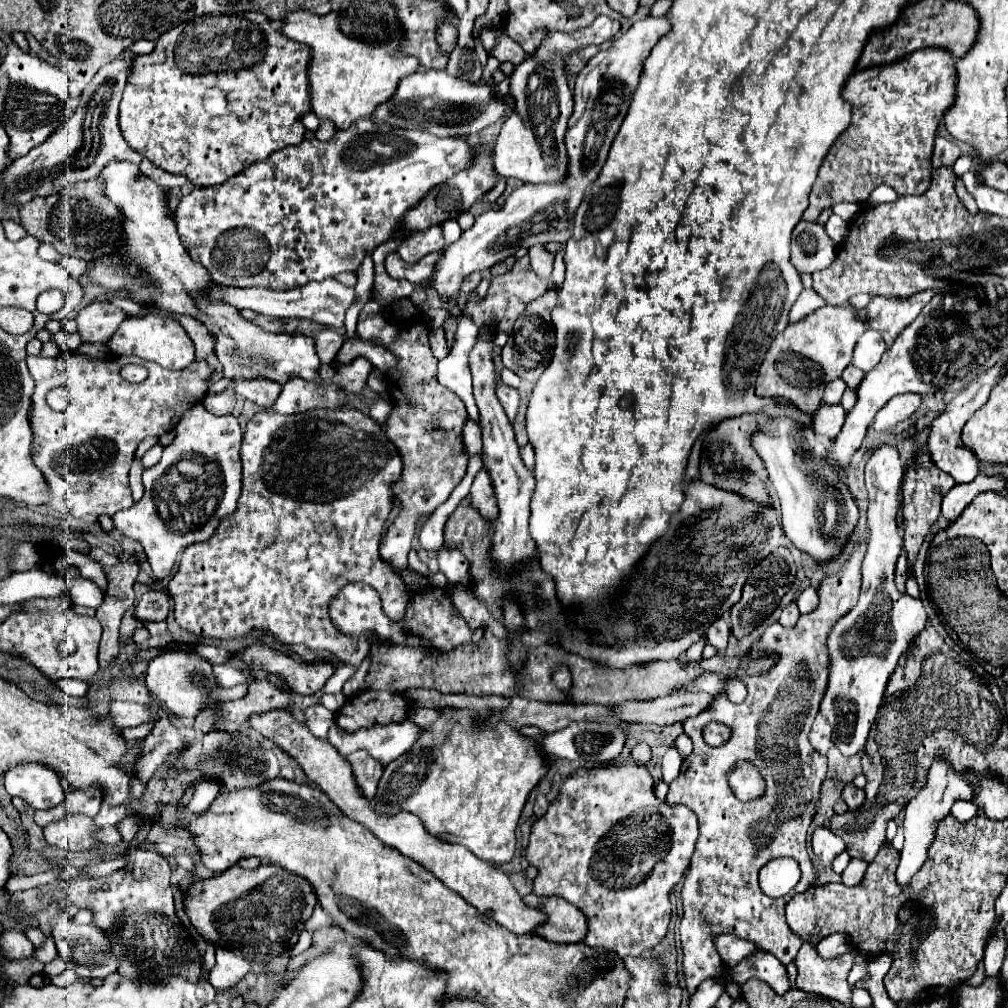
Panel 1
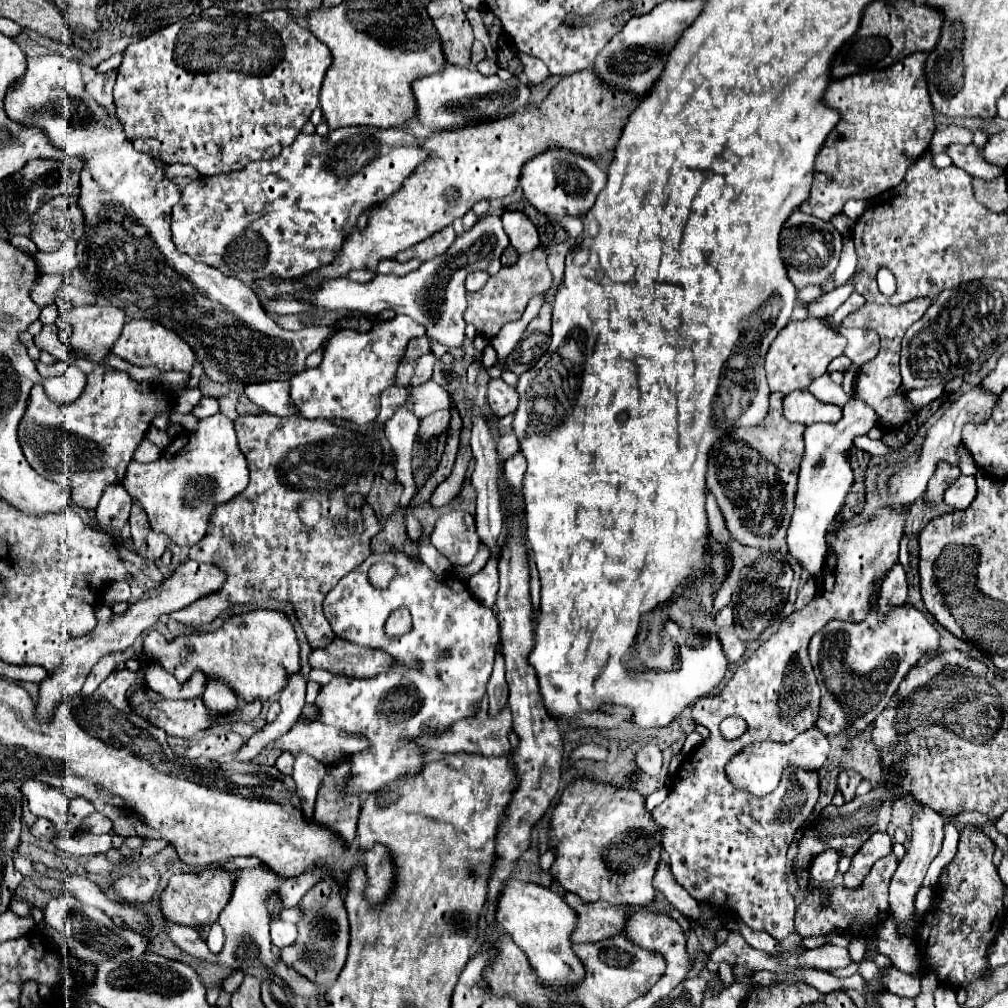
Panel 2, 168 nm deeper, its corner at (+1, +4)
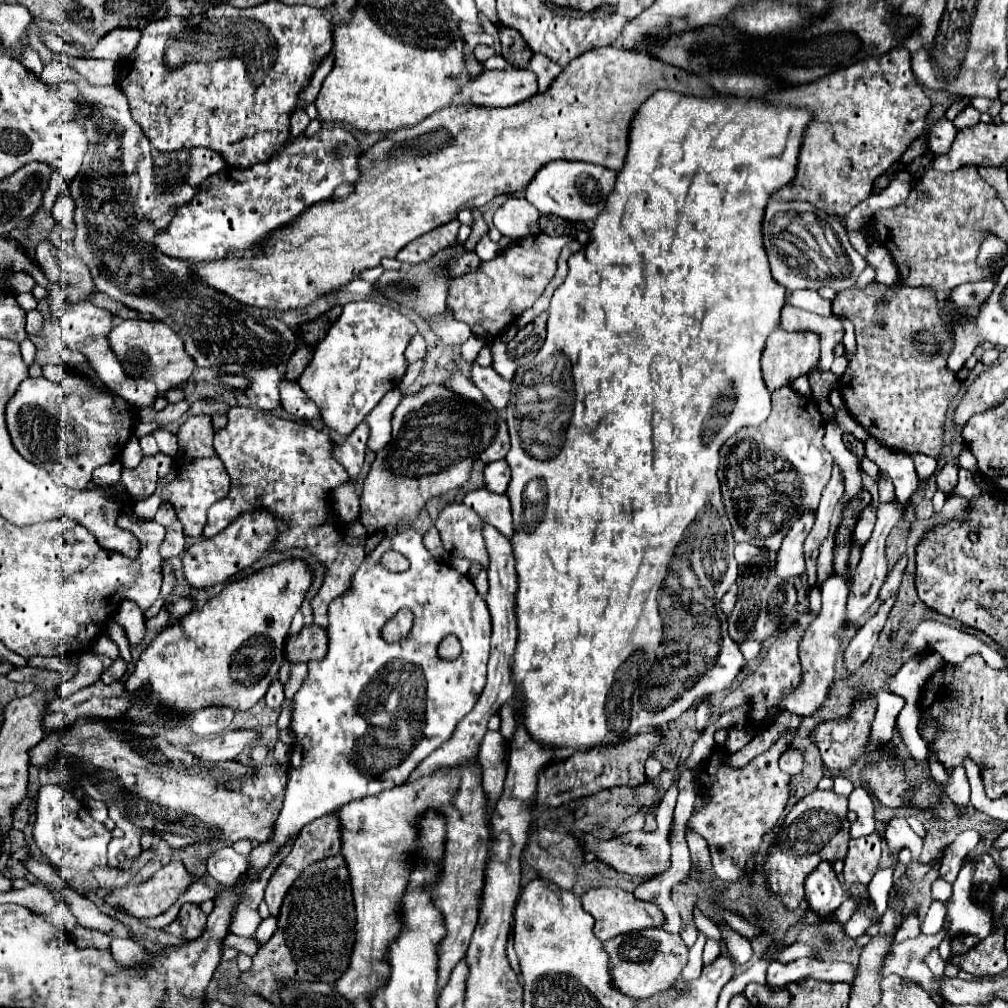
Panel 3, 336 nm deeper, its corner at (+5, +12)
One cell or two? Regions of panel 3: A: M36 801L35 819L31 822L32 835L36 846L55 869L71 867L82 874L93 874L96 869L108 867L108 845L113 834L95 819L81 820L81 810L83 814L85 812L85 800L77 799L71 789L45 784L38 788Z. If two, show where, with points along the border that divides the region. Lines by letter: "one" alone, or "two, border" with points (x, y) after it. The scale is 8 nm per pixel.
A: one

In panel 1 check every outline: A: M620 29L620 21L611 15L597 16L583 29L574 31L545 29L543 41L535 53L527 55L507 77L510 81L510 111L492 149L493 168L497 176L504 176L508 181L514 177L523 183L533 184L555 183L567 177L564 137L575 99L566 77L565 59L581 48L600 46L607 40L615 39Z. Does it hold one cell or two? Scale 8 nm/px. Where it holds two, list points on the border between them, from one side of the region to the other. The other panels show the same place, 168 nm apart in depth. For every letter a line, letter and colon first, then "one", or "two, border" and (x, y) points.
A: one

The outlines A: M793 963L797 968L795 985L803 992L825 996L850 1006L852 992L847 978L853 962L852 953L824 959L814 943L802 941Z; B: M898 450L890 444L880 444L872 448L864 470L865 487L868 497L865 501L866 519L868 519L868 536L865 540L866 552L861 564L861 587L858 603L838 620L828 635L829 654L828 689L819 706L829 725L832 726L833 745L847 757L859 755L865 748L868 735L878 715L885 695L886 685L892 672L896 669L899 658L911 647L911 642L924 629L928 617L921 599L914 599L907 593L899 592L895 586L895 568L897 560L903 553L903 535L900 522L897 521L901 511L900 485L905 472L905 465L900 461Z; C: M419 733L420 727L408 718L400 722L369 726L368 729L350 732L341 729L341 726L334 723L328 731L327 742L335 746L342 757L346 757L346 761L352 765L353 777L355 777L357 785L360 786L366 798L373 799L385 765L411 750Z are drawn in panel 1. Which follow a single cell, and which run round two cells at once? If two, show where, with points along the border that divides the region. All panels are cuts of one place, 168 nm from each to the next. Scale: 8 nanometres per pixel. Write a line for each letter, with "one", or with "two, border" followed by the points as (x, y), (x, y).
A: one
B: one
C: two, border (346, 757), (355, 749), (363, 748), (384, 765)

